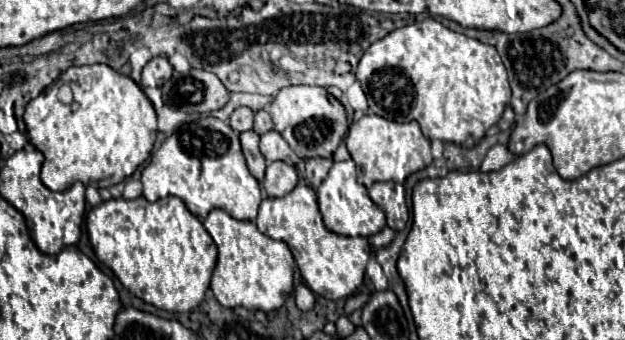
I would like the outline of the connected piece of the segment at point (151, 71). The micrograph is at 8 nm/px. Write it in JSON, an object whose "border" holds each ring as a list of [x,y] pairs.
{"border":[[[153,57],[145,67],[141,75],[141,85],[143,87],[161,87],[165,81],[169,81],[173,73],[171,63],[167,57]]]}

